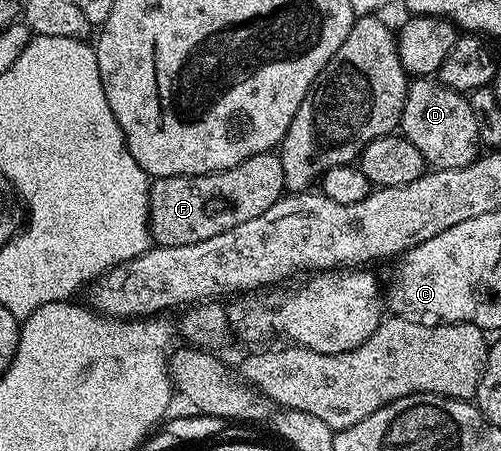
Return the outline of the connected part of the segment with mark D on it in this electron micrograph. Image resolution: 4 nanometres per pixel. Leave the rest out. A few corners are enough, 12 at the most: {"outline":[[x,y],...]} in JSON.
{"outline":[[436,79],[409,84],[398,129],[433,170],[482,149],[469,98]]}

